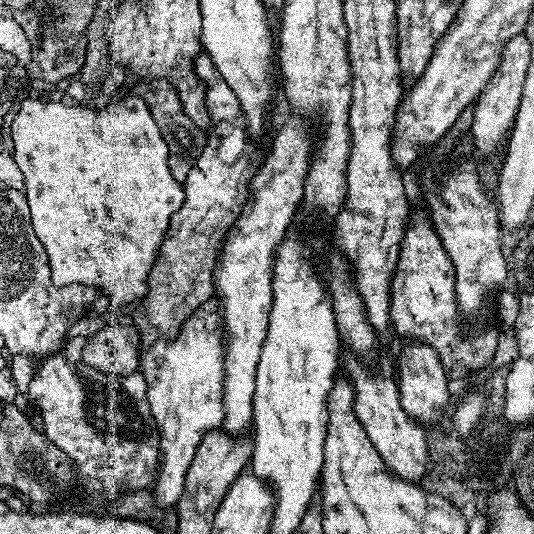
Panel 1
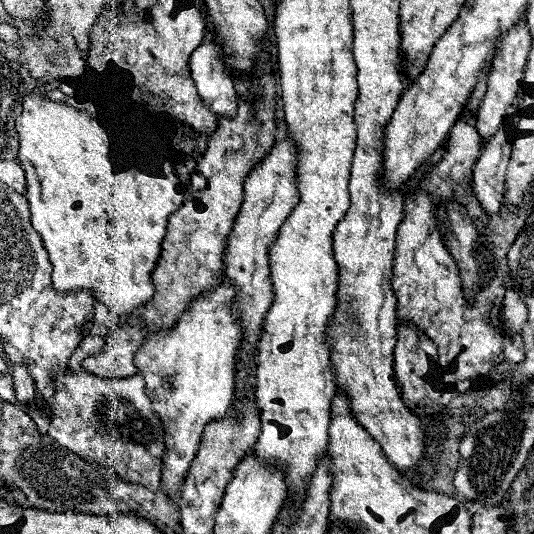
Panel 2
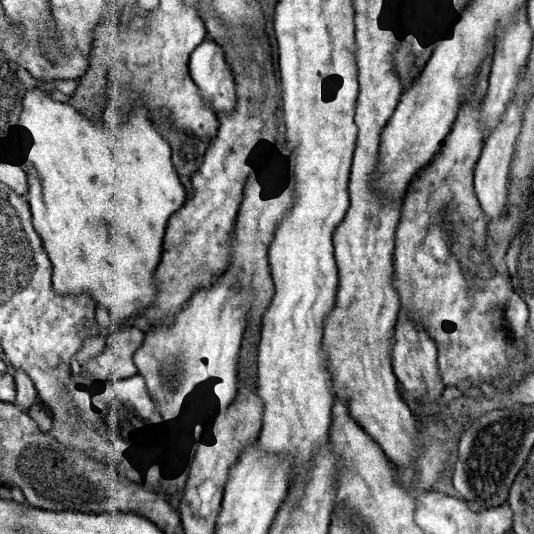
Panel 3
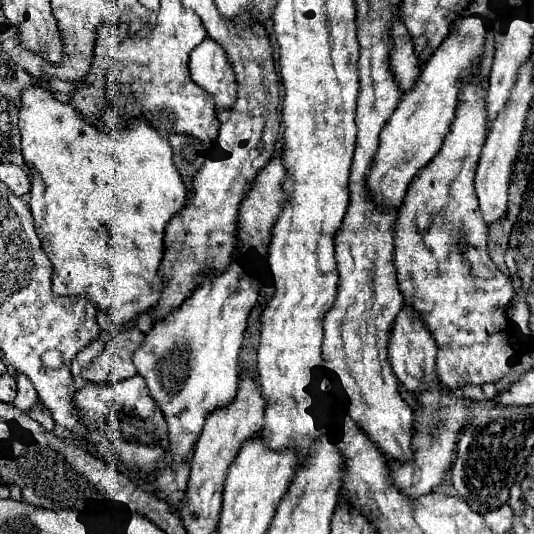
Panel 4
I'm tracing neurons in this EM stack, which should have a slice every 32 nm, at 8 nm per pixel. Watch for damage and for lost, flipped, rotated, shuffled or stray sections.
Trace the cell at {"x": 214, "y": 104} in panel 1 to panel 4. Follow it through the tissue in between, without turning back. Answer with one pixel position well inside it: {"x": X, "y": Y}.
{"x": 210, "y": 68}

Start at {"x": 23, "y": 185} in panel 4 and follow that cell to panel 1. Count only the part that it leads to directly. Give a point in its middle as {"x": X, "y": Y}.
{"x": 3, "y": 166}

